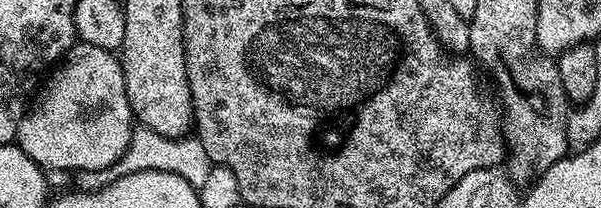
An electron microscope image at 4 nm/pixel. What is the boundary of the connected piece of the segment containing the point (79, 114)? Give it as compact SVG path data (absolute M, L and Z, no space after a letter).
M77 42L55 71L41 97L21 117L17 147L45 170L58 168L69 174L111 166L127 150L135 127L120 59L108 48Z

